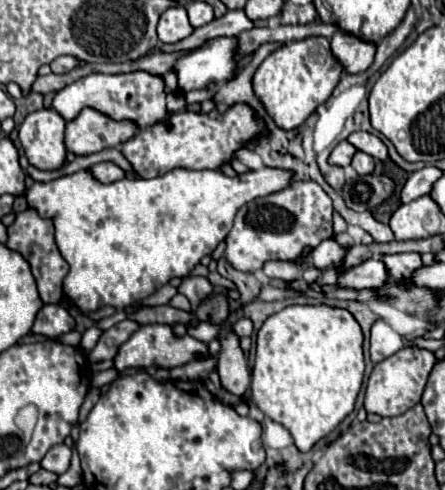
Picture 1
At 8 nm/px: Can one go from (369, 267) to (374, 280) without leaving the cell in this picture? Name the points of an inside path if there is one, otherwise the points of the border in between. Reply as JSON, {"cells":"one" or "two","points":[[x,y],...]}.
{"cells":"one","points":[[376,277]]}

